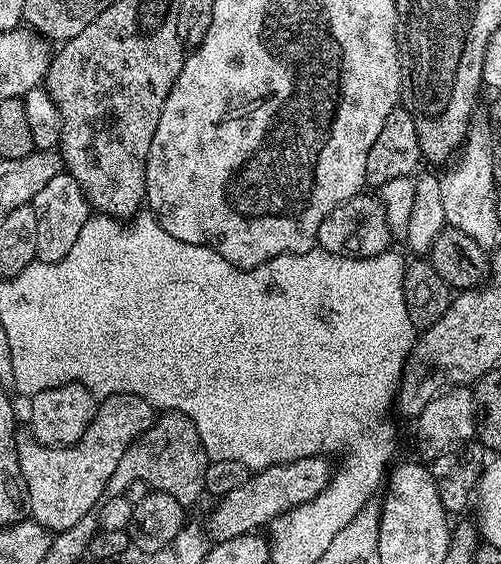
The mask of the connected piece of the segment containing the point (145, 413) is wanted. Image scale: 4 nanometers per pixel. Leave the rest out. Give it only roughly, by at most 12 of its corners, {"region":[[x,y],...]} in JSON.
{"region":[[99,403],[66,448],[17,437],[28,512],[57,534],[91,515],[156,410]]}

